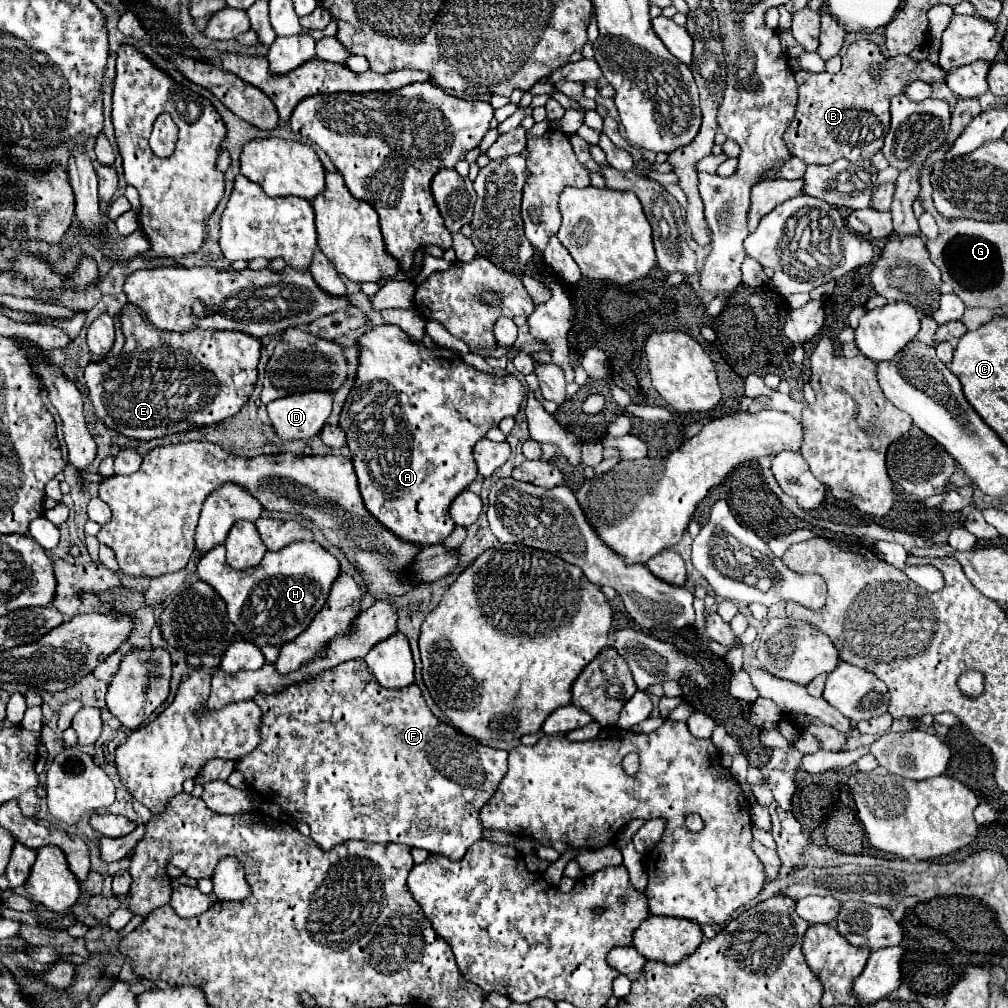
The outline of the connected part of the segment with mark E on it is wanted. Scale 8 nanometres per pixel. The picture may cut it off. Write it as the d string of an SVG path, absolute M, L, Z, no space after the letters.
M125 303L119 313L125 345L117 357L101 363L89 363L85 367L85 385L95 407L95 415L113 431L141 441L175 435L207 425L221 423L241 411L253 393L257 381L257 363L261 353L261 341L251 335L237 335L237 331L209 331L193 329L185 333L161 331L153 327L141 309L133 303Z

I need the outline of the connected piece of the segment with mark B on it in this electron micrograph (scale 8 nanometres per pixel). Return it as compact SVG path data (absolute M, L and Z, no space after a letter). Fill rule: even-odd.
M861 39L849 45L843 55L841 71L831 75L827 71L799 71L795 73L799 85L797 113L785 131L789 151L807 165L829 165L837 159L871 159L881 147L889 131L889 101L901 95L901 87L913 79L927 83L945 83L947 71L929 59L915 61L911 57L883 57L877 45Z

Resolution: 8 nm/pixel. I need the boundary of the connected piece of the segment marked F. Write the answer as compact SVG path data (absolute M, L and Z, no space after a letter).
M353 659L353 661L341 663L333 669L315 673L307 681L293 683L279 693L257 693L253 701L259 705L259 709L263 713L263 717L261 717L261 743L249 755L235 761L235 769L239 773L243 773L247 787L253 789L257 795L261 795L265 801L277 803L281 807L281 811L285 815L289 815L291 819L307 823L311 829L311 839L323 851L329 851L331 847L335 847L343 841L349 841L349 839L363 839L363 841L373 841L373 843L375 841L377 843L405 843L409 847L421 847L421 849L427 849L429 853L439 853L439 855L445 855L445 857L457 861L465 855L469 845L483 839L485 827L479 819L479 811L493 797L503 775L507 773L507 751L481 745L479 741L475 741L475 739L459 733L451 725L439 721L425 705L425 699L421 697L421 689L415 683L409 687L403 687L401 691L399 689L383 689L373 679L373 675L369 675L365 661Z

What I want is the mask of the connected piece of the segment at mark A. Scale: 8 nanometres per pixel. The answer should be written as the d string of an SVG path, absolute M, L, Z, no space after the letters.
M377 325L373 329L369 329L367 333L363 333L357 341L359 345L359 365L357 365L357 375L355 375L355 383L353 383L353 389L343 405L343 411L341 411L341 419L339 419L339 427L345 429L347 433L347 447L351 449L351 459L353 459L353 465L355 465L355 473L357 473L357 479L359 479L359 491L361 491L361 497L365 501L365 507L369 509L369 513L373 517L377 517L385 527L393 529L393 533L401 535L403 539L409 539L409 541L415 541L415 543L421 543L421 545L433 545L433 543L441 543L445 541L453 529L455 529L455 521L451 519L449 515L449 507L453 503L453 499L469 487L469 483L477 477L477 467L475 467L475 459L473 459L473 445L485 437L487 429L491 427L497 427L497 423L503 419L503 417L515 417L519 413L519 407L525 399L523 395L523 383L507 373L507 375L493 375L493 373L485 373L485 371L479 371L475 369L473 365L467 365L457 353L453 353L451 349L427 349L423 343L417 343L417 341L411 341L411 337L401 331L401 327L397 325Z

